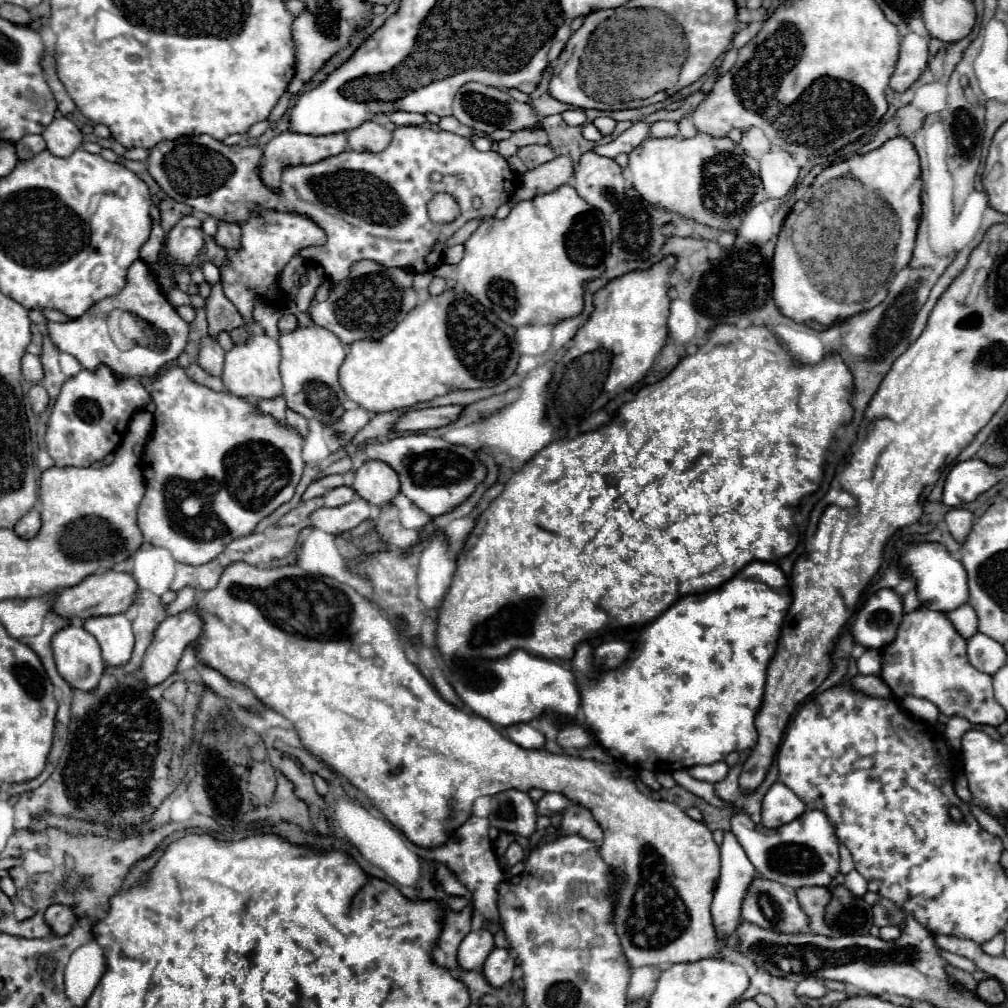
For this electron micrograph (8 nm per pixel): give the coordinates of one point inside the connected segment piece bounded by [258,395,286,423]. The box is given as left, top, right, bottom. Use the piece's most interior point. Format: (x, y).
(276, 407)

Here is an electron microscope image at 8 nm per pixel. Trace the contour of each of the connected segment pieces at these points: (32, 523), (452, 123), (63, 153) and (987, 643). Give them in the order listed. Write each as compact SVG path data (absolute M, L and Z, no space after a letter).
M38 509L28 511L28 515L24 515L24 519L20 519L20 523L16 523L14 531L22 539L32 539L40 531L40 513L38 513Z
M442 117L440 119L440 129L444 131L450 131L450 133L456 133L456 135L464 135L464 137L470 137L470 135L482 135L482 137L490 137L488 133L482 133L482 131L476 131L472 127L464 127L456 117Z
M68 117L54 119L44 129L42 137L46 141L46 149L56 157L68 157L82 145L82 133Z
M976 633L972 635L972 639L968 639L966 655L972 667L988 675L994 675L1006 663L1006 651L1002 649L1002 645L982 633Z

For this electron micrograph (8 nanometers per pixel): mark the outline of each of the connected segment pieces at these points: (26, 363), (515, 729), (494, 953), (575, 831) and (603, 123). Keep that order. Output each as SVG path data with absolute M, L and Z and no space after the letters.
M26 353L22 357L22 375L24 375L26 381L32 381L32 383L38 383L44 377L42 363L40 363L40 359L36 355Z
M516 723L516 725L508 725L504 727L506 735L510 741L514 741L516 745L524 747L524 749L542 749L544 747L544 735L534 729L530 723Z
M494 947L484 961L482 973L492 987L502 987L504 983L508 983L512 979L514 967L516 967L514 955L508 949Z
M570 803L564 809L558 831L560 835L580 835L588 841L602 841L602 829L596 825L592 813L576 803Z
M596 117L592 123L596 125L596 129L598 129L602 135L612 135L612 131L614 131L614 127L616 127L616 121L610 119L610 117Z

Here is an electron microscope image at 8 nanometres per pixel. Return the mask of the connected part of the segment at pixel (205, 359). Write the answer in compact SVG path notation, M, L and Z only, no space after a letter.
M206 335L204 339L200 339L200 353L198 353L198 363L202 369L206 369L212 375L222 375L222 367L224 367L224 355L226 351L220 347L220 343L216 341L216 337Z

